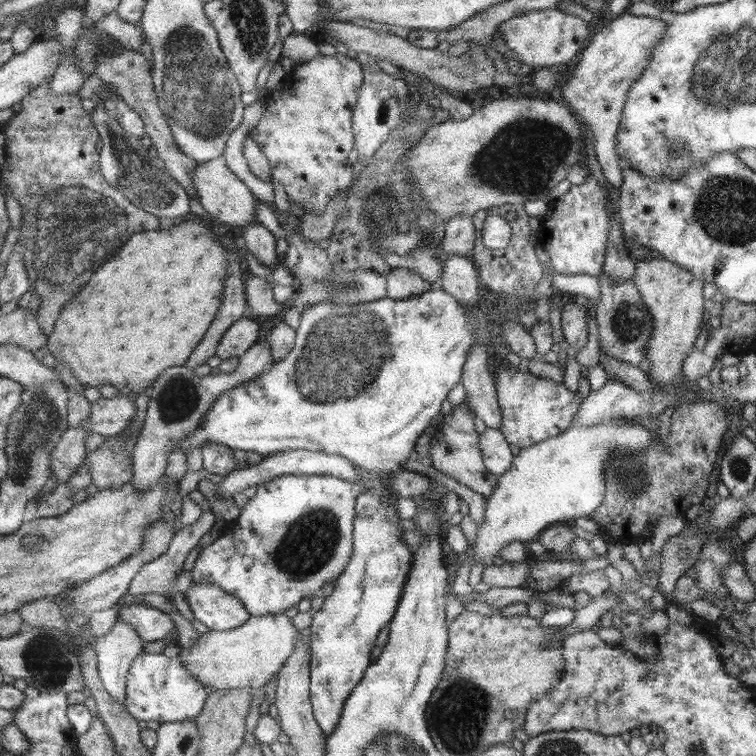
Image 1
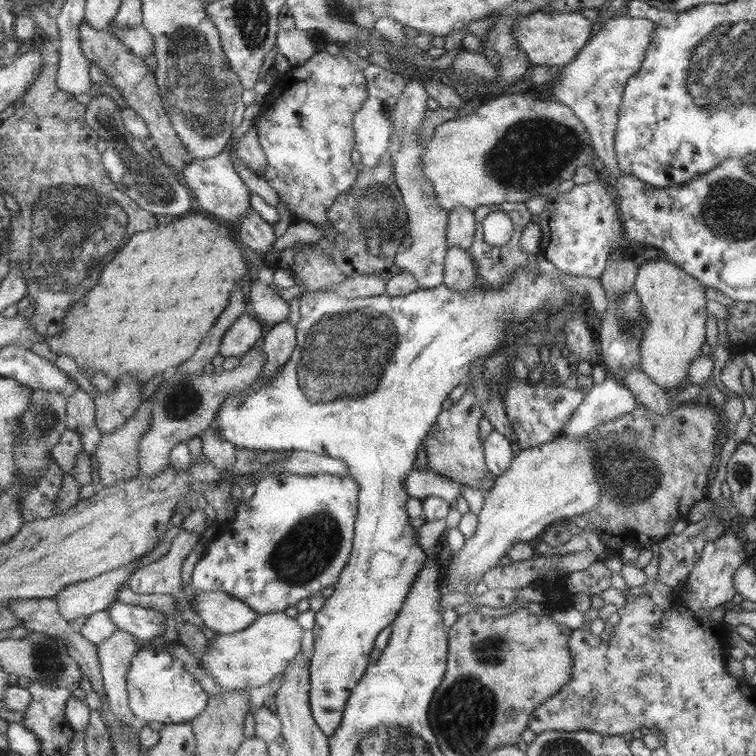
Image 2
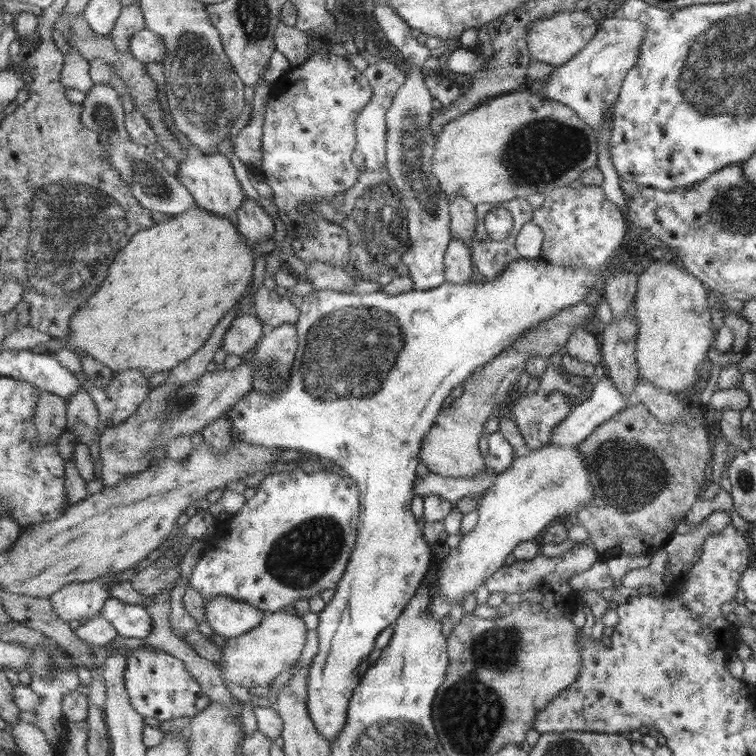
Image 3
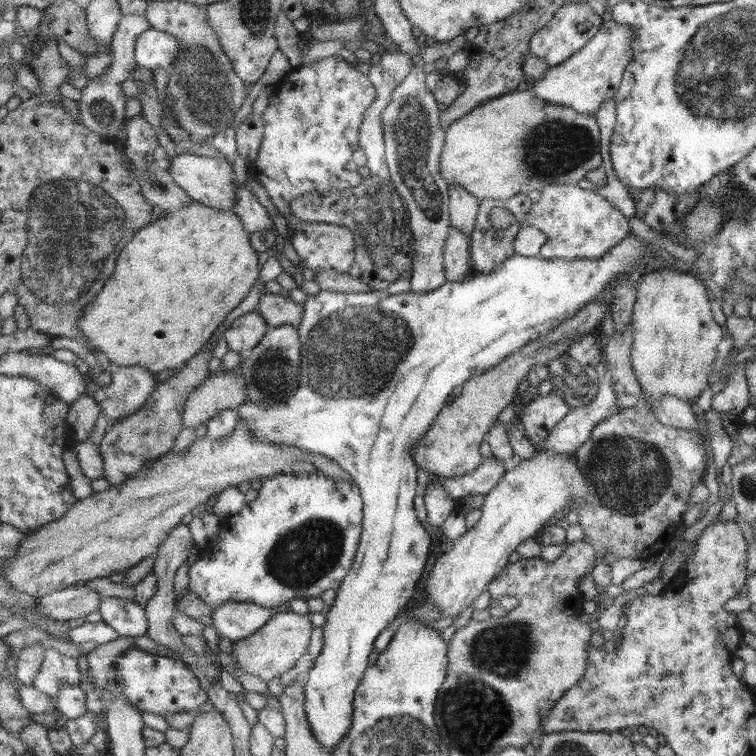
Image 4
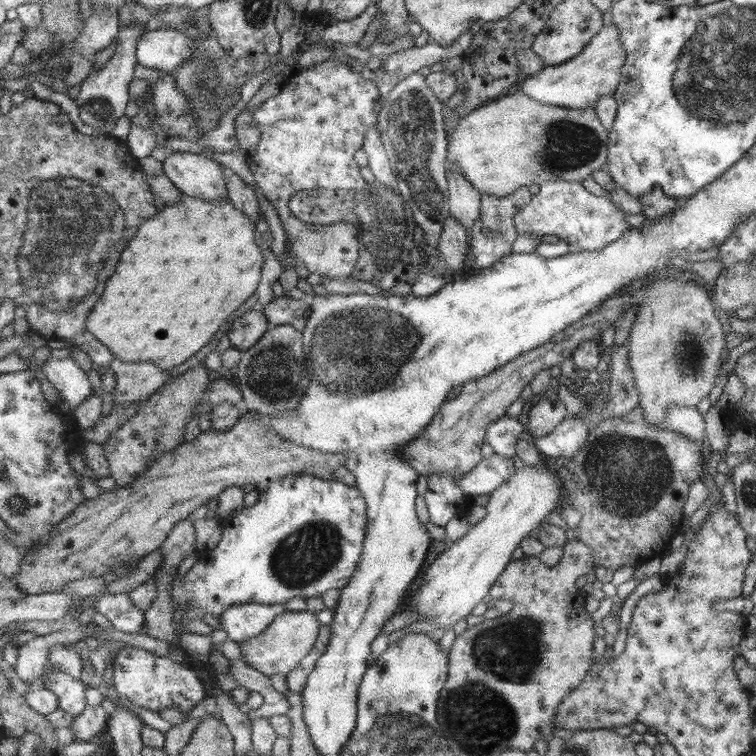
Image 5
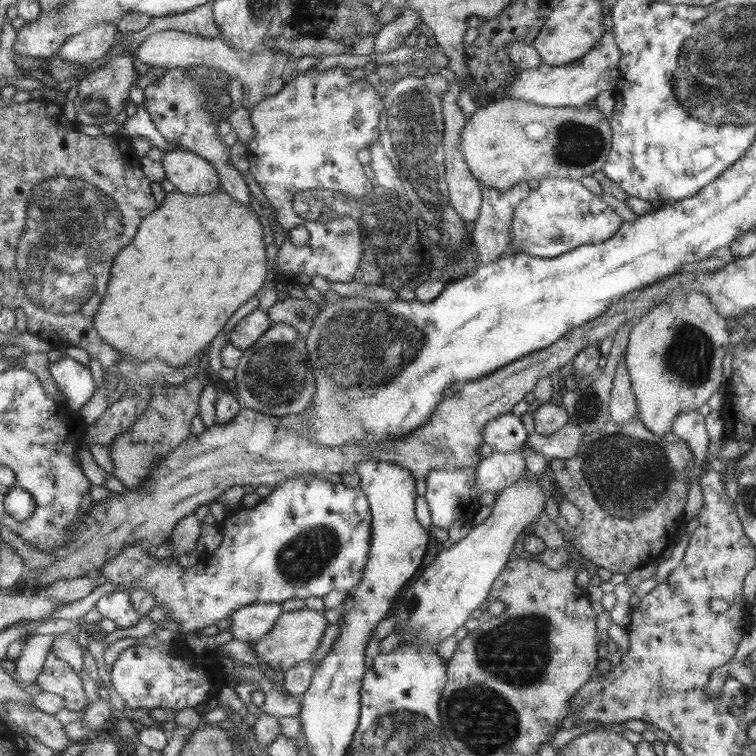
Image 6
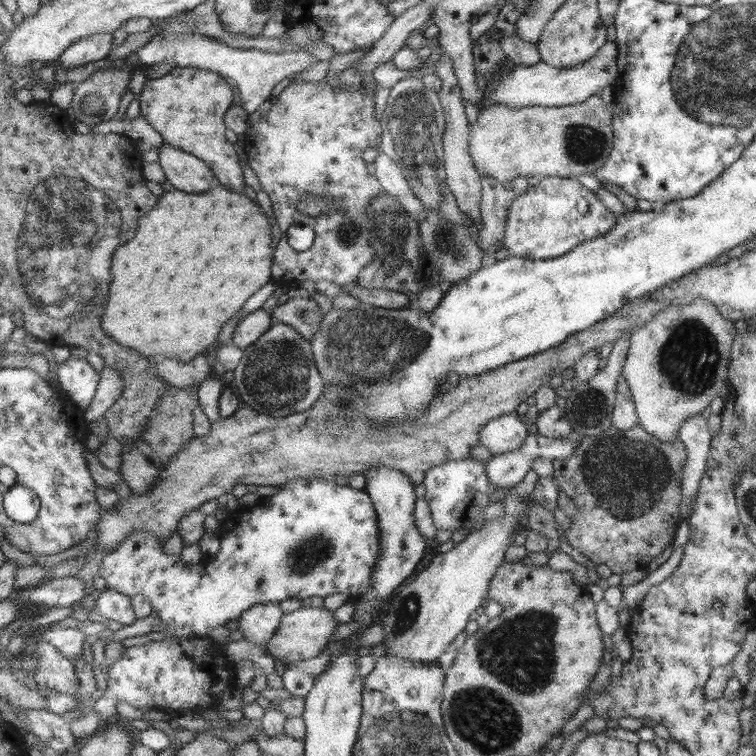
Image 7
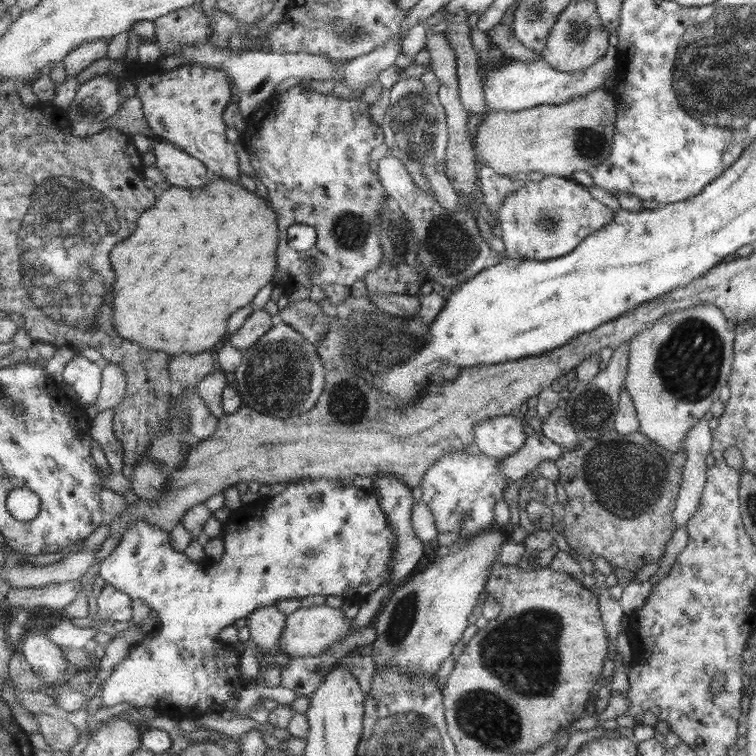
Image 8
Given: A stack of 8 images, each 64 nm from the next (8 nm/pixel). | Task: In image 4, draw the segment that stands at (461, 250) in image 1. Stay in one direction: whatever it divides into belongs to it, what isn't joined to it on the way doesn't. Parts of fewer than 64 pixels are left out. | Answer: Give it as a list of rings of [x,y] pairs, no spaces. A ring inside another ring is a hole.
[[[451,184],[449,190],[450,223],[470,237],[478,221],[481,200],[462,184]]]

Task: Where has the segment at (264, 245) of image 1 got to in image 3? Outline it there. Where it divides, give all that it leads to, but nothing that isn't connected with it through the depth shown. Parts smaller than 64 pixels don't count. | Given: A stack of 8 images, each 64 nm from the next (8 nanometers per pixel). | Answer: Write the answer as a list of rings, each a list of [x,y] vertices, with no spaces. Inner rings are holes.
[[[246,196],[246,202],[243,203],[242,208],[238,209],[236,220],[242,239],[246,244],[251,245],[257,242],[271,246],[271,238],[275,234],[274,220],[252,198]]]

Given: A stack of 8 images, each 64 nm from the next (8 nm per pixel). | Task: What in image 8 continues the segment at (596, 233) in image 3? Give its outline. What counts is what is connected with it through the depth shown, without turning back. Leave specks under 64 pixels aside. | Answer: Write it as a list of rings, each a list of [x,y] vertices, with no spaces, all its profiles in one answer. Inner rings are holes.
[[[544,175],[537,183],[528,178],[524,185],[504,199],[499,212],[501,230],[498,235],[505,247],[505,255],[513,260],[549,260],[558,259],[574,250],[582,238],[593,234],[611,222],[614,212],[600,201],[593,199],[585,185],[576,183],[572,178]]]

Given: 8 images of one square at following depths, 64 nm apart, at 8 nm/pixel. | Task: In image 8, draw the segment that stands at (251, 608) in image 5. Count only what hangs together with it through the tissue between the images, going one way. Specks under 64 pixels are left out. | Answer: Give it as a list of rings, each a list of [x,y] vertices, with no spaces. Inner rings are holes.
[[[275,605],[256,608],[246,617],[250,638],[272,653],[279,651],[281,635],[286,625],[286,614]]]

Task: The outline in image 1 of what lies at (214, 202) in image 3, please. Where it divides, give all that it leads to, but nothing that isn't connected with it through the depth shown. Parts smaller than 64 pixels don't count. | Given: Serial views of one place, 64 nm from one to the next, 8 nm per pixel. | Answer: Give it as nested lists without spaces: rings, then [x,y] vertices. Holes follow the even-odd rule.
[[[224,156],[209,162],[198,163],[198,167],[194,168],[193,182],[200,198],[198,210],[207,218],[242,230],[256,220],[255,201],[257,197],[248,184],[232,171]]]

